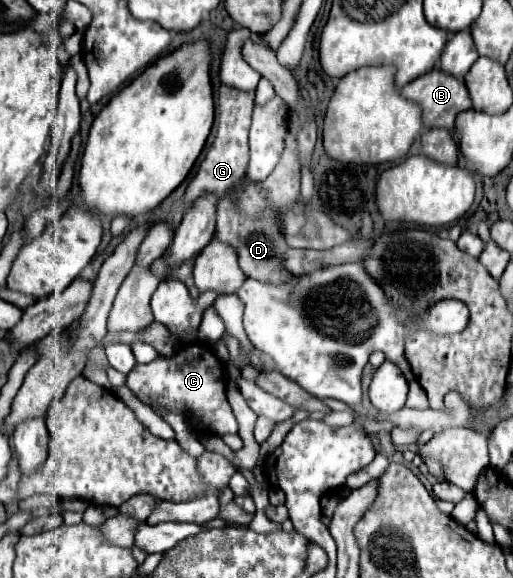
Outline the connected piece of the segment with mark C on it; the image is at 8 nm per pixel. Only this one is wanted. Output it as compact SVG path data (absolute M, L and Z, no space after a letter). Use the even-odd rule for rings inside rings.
M196 342L180 348L170 358L156 358L150 364L138 364L126 378L126 386L142 402L160 404L168 412L178 414L178 410L190 412L190 422L210 434L238 434L238 422L228 404L223 364L210 346Z

